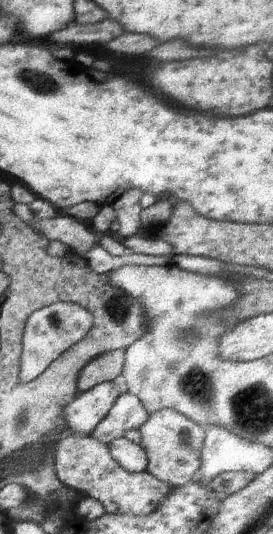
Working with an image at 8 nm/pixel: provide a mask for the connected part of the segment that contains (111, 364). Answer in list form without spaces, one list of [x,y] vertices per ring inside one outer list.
[[[125,350],[104,351],[101,355],[87,362],[77,376],[77,390],[86,392],[106,381],[113,381],[120,375],[125,363]]]

